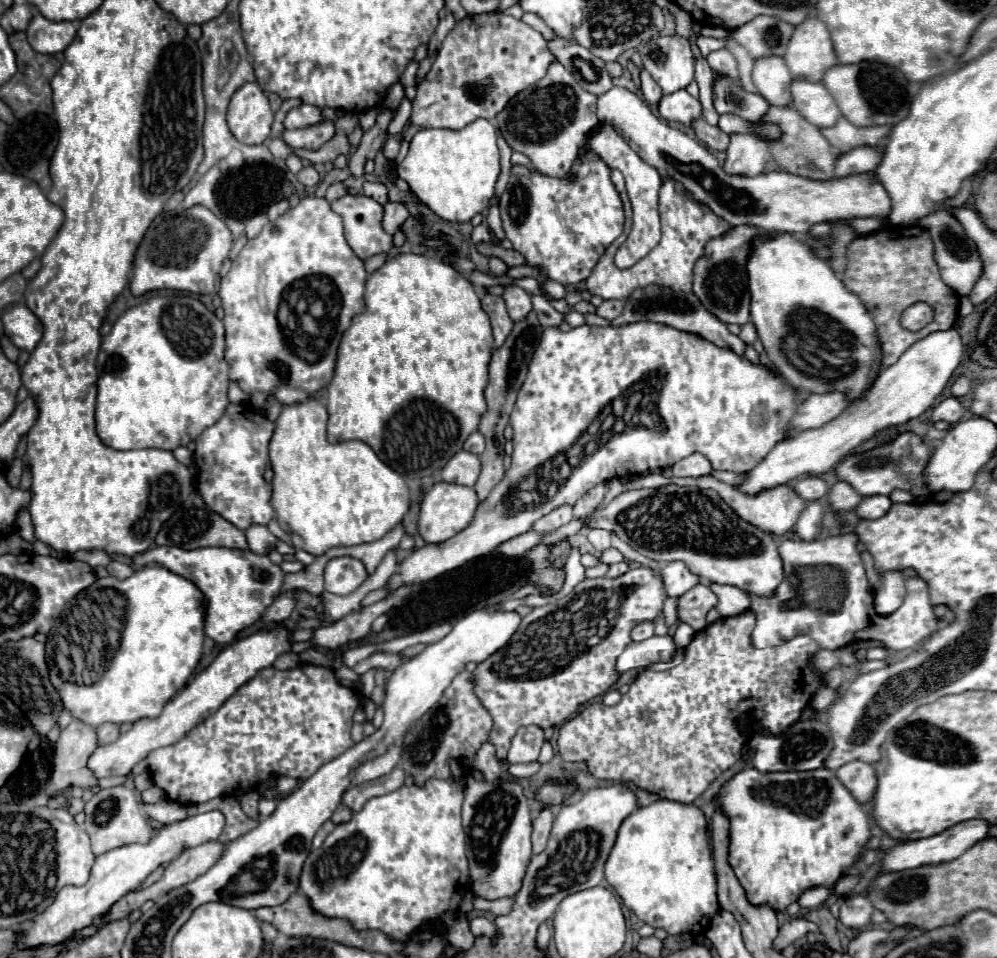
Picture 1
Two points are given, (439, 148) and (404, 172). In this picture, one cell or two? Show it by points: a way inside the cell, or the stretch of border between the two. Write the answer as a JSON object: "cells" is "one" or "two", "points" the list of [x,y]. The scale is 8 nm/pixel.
{"cells":"one","points":[[407,174]]}

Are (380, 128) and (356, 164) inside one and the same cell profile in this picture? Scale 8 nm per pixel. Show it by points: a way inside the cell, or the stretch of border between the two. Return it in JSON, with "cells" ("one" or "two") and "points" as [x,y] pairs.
{"cells":"one","points":[[367,143]]}

